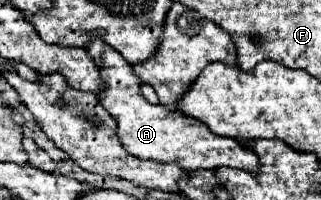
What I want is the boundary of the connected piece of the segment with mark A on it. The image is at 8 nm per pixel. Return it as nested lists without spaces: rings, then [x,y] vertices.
[[[94,37],[88,53],[92,55],[96,67],[100,69],[102,81],[106,85],[106,91],[98,93],[100,103],[116,119],[118,137],[126,151],[134,153],[134,157],[158,163],[176,161],[186,171],[234,167],[248,173],[258,173],[258,155],[250,147],[244,147],[234,139],[214,135],[202,121],[194,117],[186,117],[182,113],[168,111],[162,105],[148,103],[140,91],[142,81],[138,81],[138,75],[134,75],[132,65],[124,61],[124,57],[116,49]]]

